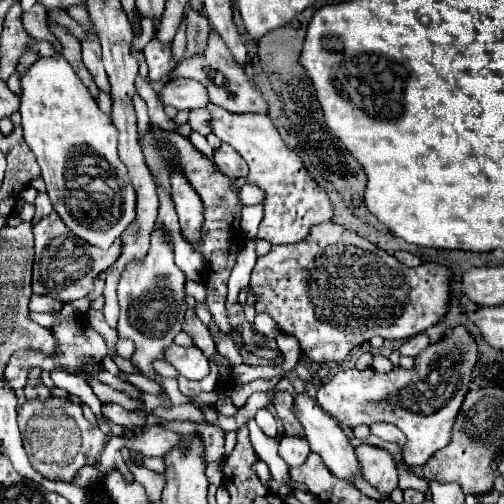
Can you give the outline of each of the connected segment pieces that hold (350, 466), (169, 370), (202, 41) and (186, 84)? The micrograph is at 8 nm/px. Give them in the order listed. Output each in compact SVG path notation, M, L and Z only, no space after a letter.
M297 393L293 397L293 405L295 405L295 417L299 419L301 427L305 429L305 437L309 441L309 447L313 453L321 455L323 463L327 465L327 469L339 477L339 479L345 479L349 481L351 475L361 475L361 469L359 469L359 463L355 459L355 449L351 447L347 435L343 433L343 429L339 427L339 423L335 419L331 419L331 415L327 415L315 399L311 399L309 395L305 393Z
M156 360L153 364L156 372L162 377L177 378L179 373L177 370L169 363L165 361Z
M195 9L185 11L185 23L187 23L187 55L199 55L203 47L207 45L207 35L211 31L209 21L203 13L197 13Z
M173 79L159 93L163 105L173 105L177 109L197 109L209 103L207 87L193 79Z

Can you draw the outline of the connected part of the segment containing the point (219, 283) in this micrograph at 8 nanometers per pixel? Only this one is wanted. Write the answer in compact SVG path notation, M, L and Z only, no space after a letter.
M167 133L173 147L179 149L181 153L181 165L183 165L183 171L187 175L187 179L191 181L191 185L195 187L195 191L199 193L203 205L205 205L205 223L203 223L203 239L201 243L195 245L197 251L203 253L205 257L205 263L207 263L207 269L205 269L205 287L207 287L207 305L209 305L209 311L211 311L211 317L213 321L217 323L219 331L223 335L235 335L233 333L233 327L227 319L227 311L225 311L225 301L227 301L227 279L229 279L229 273L235 265L235 257L237 257L237 251L239 251L239 245L243 245L243 239L241 239L241 201L239 201L239 193L231 189L233 185L233 179L227 179L223 173L219 173L213 163L201 153L197 151L187 137L179 135L179 133Z

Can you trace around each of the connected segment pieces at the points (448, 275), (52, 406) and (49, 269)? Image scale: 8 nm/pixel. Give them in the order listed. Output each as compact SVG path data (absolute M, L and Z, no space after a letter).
M327 221L327 223L319 223L315 229L309 231L309 235L299 241L299 243L293 243L293 245L279 245L279 247L271 247L271 251L263 257L257 259L255 267L253 267L253 273L251 273L251 283L249 283L249 289L257 295L257 311L259 313L267 313L273 317L273 321L279 325L279 329L287 335L293 335L299 345L301 345L301 351L313 361L313 363L331 363L331 361L343 361L349 351L365 341L369 341L373 335L381 335L383 339L409 339L433 325L437 325L445 313L449 311L449 301L451 301L451 281L453 281L453 271L451 267L447 265L439 265L439 263L423 263L419 267L405 267L401 261L397 261L393 255L381 251L379 247L375 247L373 243L369 243L367 239L361 239L357 233L353 231L347 231L343 229L341 225L333 223L333 221Z
M53 397L47 401L25 401L19 409L19 429L33 469L51 481L69 483L81 467L97 465L105 449L105 433L83 417L81 405L69 399Z
M55 211L39 219L33 225L35 233L35 265L33 265L33 293L53 295L63 303L79 297L87 297L93 291L93 281L107 271L115 259L121 255L121 239L117 239L107 251L89 245L87 241L75 237Z

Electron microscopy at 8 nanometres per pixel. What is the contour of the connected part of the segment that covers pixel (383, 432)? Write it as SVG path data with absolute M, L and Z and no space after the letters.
M373 423L373 425L371 425L371 433L377 435L379 439L383 439L383 441L397 443L399 447L405 445L405 435L403 435L403 431L399 431L399 429L397 429L395 425L391 425L391 423Z

